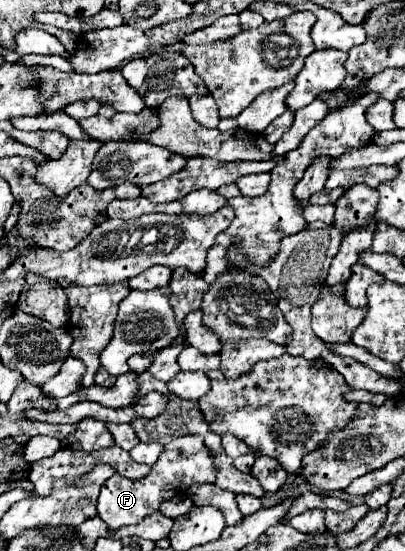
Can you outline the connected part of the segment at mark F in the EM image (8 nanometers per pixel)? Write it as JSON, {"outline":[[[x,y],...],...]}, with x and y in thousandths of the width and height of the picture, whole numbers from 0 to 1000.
{"outline":[[[447,791],[402,809],[393,835],[373,846],[373,857],[348,871],[319,871],[279,860],[254,882],[240,907],[240,929],[259,947],[284,947],[284,962],[314,951],[338,951],[358,936],[393,926],[407,907],[457,897],[467,878],[481,875],[531,875],[531,849],[491,791]]]}

